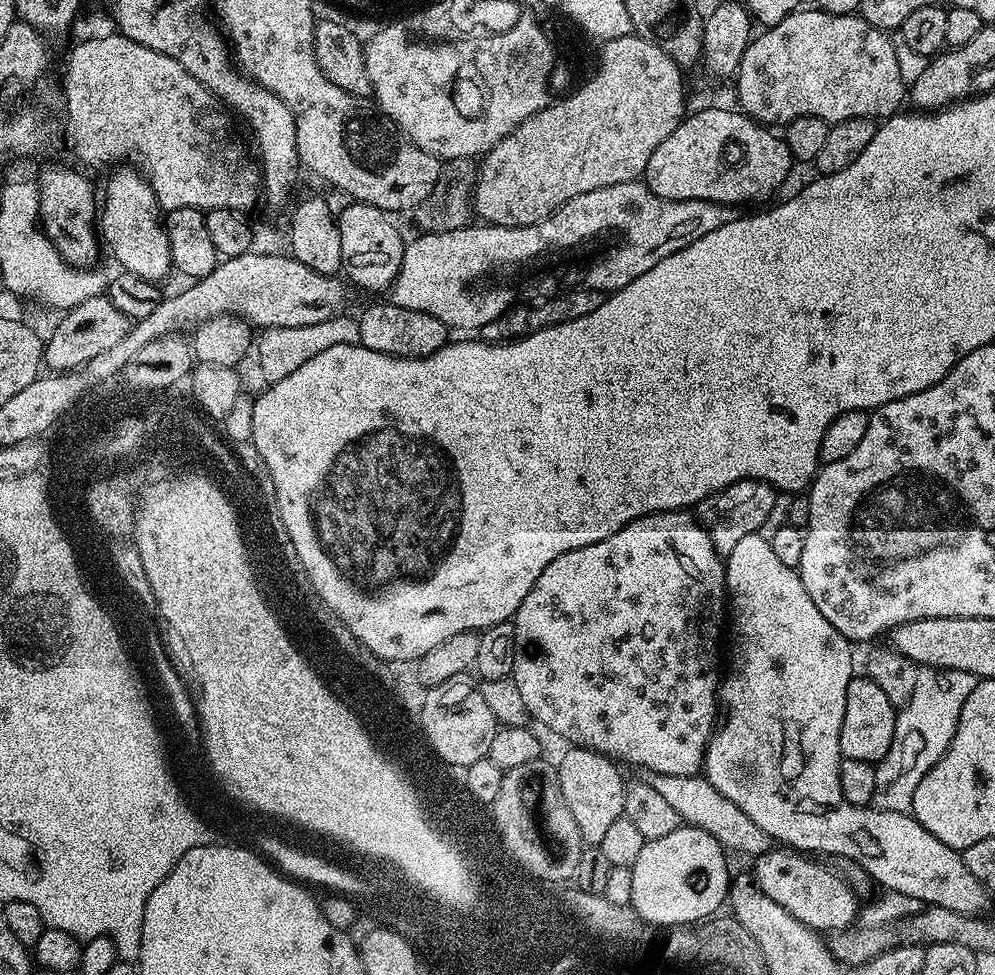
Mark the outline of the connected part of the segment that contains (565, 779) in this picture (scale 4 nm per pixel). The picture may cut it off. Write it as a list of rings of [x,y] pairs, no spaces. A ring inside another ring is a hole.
[[[575,746],[567,750],[569,752],[558,760],[562,798],[566,798],[566,806],[570,806],[574,822],[578,822],[578,834],[584,839],[585,845],[599,846],[608,827],[624,815],[626,780],[620,777],[621,769],[602,753]]]

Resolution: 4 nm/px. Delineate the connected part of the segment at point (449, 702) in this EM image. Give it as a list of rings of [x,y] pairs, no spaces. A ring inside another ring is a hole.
[[[468,674],[431,685],[424,692],[420,724],[438,759],[464,767],[487,757],[490,742],[494,742],[498,727],[498,721],[494,718],[490,706],[486,706],[486,701],[482,699],[477,681]]]

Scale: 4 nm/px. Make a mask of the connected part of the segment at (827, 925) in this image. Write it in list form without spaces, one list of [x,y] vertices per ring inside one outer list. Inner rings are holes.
[[[784,846],[777,847],[755,857],[754,883],[766,894],[766,898],[774,898],[774,902],[778,902],[782,910],[794,914],[794,918],[798,918],[798,922],[802,922],[807,928],[821,934],[835,934],[853,927],[857,923],[856,893],[839,871],[831,872],[826,865],[819,864],[816,860],[819,859]]]

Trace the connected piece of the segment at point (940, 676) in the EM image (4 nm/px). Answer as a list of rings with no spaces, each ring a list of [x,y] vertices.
[[[920,668],[918,682],[914,685],[914,694],[911,696],[910,702],[906,702],[906,706],[896,713],[894,742],[890,742],[890,750],[876,764],[872,804],[881,812],[911,813],[914,790],[918,790],[918,782],[922,782],[922,778],[926,778],[928,771],[946,754],[946,750],[956,733],[958,718],[962,714],[962,706],[966,706],[966,698],[970,698],[976,683],[978,683],[978,677],[966,670]]]

